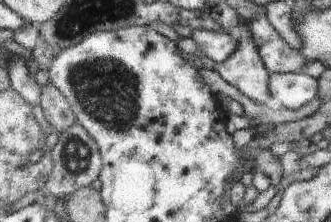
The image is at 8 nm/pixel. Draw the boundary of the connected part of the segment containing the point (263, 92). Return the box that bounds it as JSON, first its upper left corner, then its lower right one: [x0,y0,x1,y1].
[210,17,272,104]

